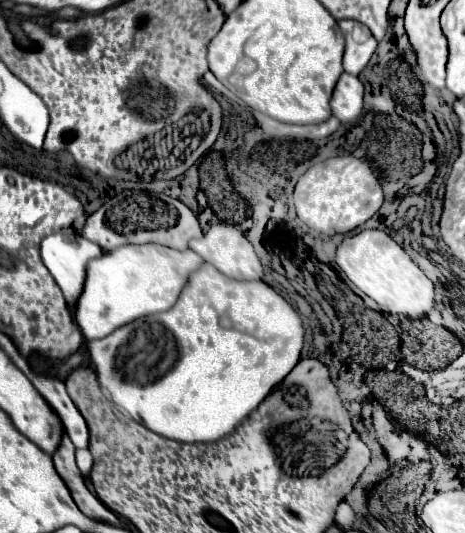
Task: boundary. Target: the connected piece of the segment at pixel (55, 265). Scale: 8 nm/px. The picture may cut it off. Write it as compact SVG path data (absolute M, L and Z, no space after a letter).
M53 233L41 241L43 265L49 269L71 307L75 305L77 295L81 295L81 283L85 281L85 263L99 257L101 253L101 247L81 235Z

